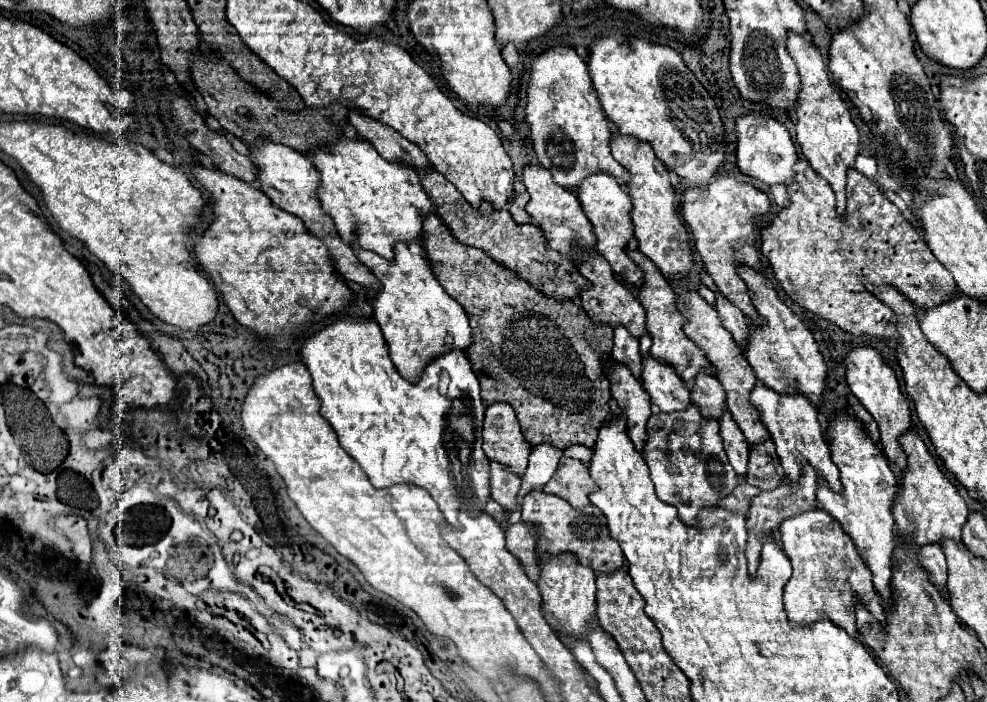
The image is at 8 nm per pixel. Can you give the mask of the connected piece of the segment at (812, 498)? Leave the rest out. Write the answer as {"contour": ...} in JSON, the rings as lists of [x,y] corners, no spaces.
{"contour":[[[804,464],[802,474],[798,478],[798,490],[796,492],[792,492],[792,482],[784,476],[782,482],[774,490],[760,492],[758,496],[754,496],[750,500],[748,522],[746,522],[746,530],[748,530],[746,558],[748,558],[748,570],[750,570],[750,574],[754,574],[754,570],[758,568],[758,562],[760,562],[762,534],[770,532],[772,536],[778,536],[778,526],[780,526],[780,520],[784,520],[784,516],[790,516],[790,514],[796,514],[796,512],[804,512],[808,508],[816,508],[816,488],[818,488],[818,474],[816,474],[816,470],[814,470],[812,464]]]}

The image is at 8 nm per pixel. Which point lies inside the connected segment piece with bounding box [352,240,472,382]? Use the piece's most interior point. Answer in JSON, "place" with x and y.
{"place":[416,314]}

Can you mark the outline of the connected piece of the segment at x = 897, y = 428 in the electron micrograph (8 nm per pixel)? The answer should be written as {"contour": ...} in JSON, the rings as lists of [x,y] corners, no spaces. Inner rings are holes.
{"contour":[[[860,346],[846,354],[846,380],[850,384],[852,394],[862,402],[862,406],[874,416],[880,428],[880,444],[884,448],[884,454],[888,460],[896,462],[898,468],[906,468],[906,454],[898,444],[898,436],[904,434],[910,428],[910,408],[908,400],[904,398],[900,384],[896,380],[896,374],[892,368],[888,368],[880,356],[880,350],[876,346]]]}

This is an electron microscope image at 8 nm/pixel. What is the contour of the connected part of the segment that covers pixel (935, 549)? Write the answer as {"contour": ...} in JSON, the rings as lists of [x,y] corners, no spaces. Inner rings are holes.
{"contour":[[[926,544],[922,546],[920,552],[920,562],[924,564],[924,568],[930,572],[930,580],[936,586],[946,586],[946,576],[948,576],[948,568],[946,568],[946,556],[940,548],[940,544]]]}

